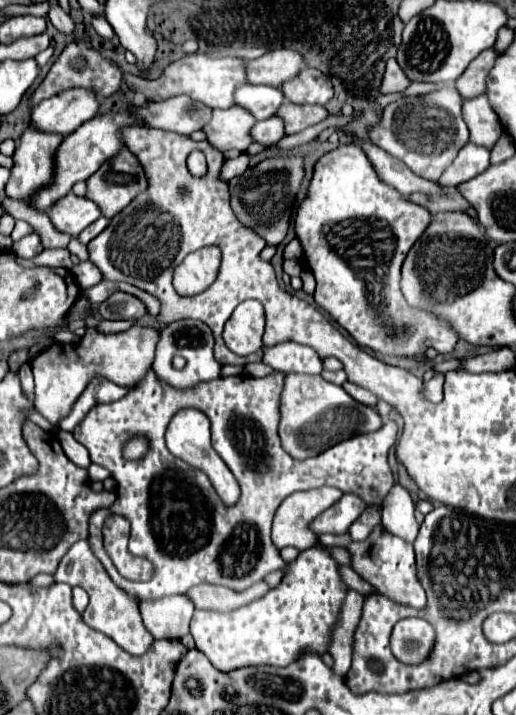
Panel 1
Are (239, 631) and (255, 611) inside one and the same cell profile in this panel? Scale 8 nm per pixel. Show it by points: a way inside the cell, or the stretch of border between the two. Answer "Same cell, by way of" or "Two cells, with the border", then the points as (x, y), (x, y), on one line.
Same cell, by way of (238, 625)

